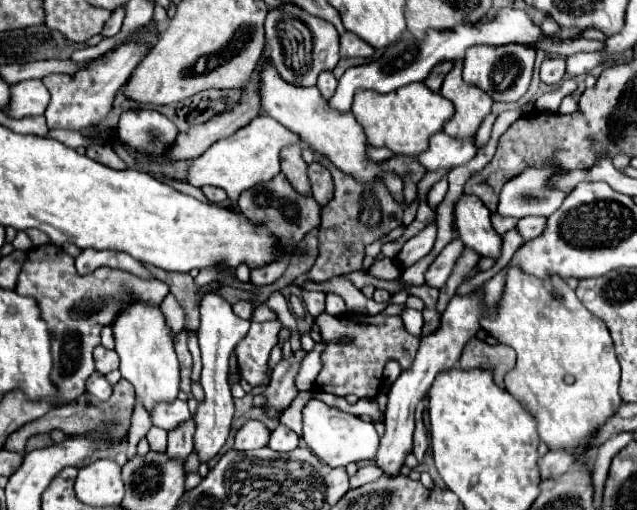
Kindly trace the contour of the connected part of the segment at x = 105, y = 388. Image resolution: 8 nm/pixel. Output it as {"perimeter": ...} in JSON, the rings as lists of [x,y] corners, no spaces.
{"perimeter":[[[93,372],[93,374],[89,376],[89,380],[87,380],[87,392],[89,392],[89,394],[97,396],[99,400],[107,400],[107,398],[111,396],[111,390],[113,390],[113,388],[109,386],[109,382],[105,380],[103,374]]]}

